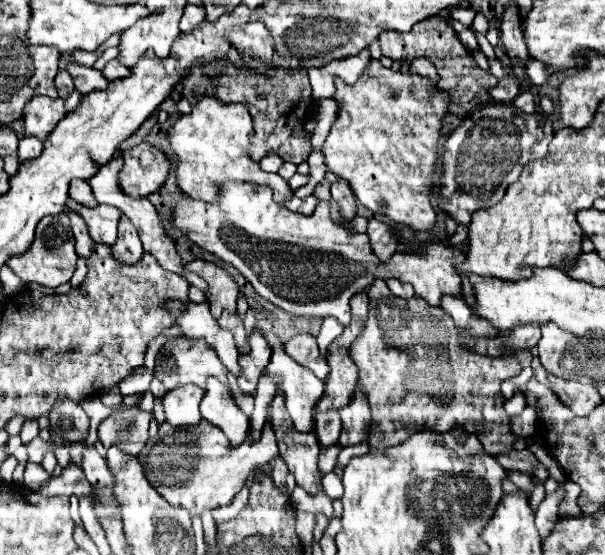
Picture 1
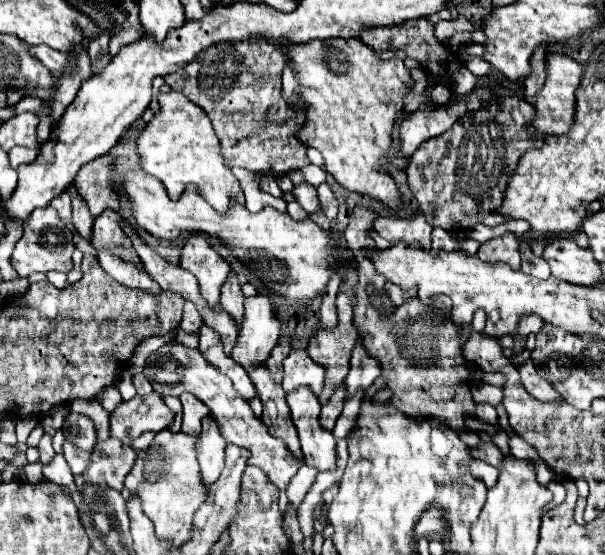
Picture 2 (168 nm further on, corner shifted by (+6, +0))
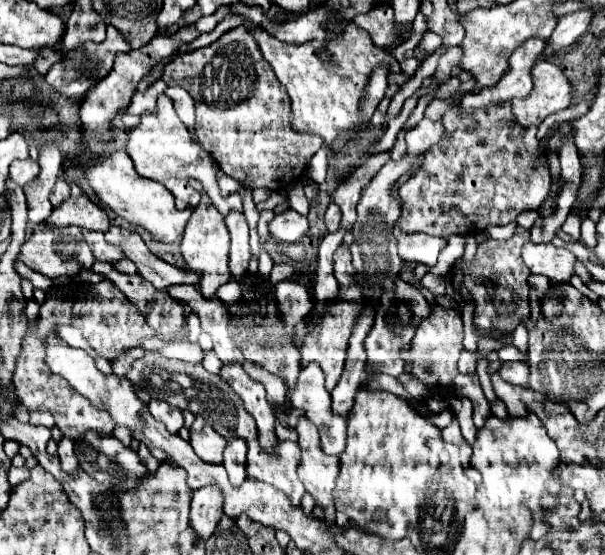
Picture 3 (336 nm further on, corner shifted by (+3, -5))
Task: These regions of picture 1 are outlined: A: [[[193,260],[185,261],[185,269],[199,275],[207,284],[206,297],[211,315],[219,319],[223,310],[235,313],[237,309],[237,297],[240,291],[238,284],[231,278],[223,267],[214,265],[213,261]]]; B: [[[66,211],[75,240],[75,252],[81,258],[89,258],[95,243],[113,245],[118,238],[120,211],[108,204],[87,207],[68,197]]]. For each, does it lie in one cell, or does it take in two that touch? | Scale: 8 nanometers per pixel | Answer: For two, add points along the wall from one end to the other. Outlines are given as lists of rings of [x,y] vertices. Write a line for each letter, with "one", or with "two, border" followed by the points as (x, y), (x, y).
A: one
B: two, border (67, 211), (74, 211), (83, 220), (88, 234), (96, 242)

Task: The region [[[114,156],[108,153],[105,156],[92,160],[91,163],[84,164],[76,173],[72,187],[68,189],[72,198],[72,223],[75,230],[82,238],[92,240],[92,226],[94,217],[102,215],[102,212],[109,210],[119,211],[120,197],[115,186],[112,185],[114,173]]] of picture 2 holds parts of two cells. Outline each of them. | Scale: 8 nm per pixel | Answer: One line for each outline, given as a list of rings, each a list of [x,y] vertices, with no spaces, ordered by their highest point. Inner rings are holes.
[[[110,153],[92,160],[80,168],[72,181],[71,188],[84,200],[93,217],[102,215],[107,209],[120,210],[120,197],[112,185],[114,161]]]
[[[68,189],[70,192],[70,198],[72,198],[72,223],[75,230],[82,238],[86,240],[92,240],[92,226],[94,217],[88,212],[87,204],[80,197],[75,189]]]

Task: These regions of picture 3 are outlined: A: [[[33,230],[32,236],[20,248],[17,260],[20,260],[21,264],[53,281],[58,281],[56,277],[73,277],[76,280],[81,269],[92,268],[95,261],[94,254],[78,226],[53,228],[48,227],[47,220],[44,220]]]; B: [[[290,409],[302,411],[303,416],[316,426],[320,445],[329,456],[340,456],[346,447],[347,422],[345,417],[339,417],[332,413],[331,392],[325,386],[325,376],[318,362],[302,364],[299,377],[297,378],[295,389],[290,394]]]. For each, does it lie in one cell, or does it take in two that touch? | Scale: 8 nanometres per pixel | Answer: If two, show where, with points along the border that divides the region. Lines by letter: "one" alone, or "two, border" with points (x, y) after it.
A: one
B: one

